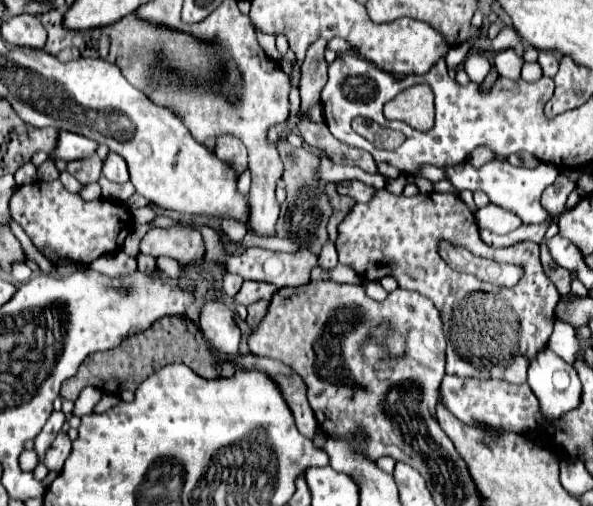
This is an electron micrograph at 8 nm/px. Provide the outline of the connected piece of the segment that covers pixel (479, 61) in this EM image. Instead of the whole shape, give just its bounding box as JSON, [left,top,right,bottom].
[464,53,490,83]

